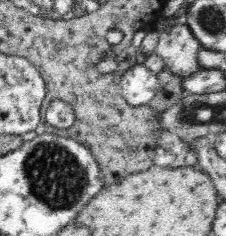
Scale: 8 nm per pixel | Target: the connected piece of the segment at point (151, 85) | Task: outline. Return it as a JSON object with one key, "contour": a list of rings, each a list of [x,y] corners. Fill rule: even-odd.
{"contour":[[[135,64],[121,78],[123,99],[133,108],[148,107],[159,89],[157,74],[151,73],[143,64]]]}

